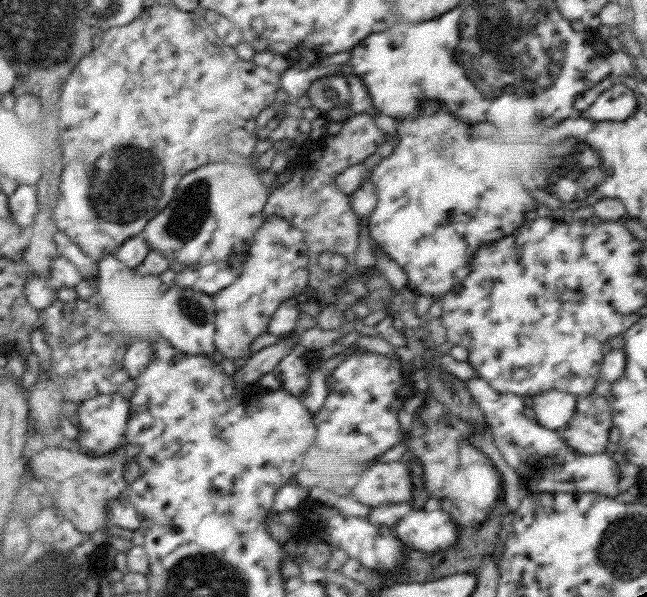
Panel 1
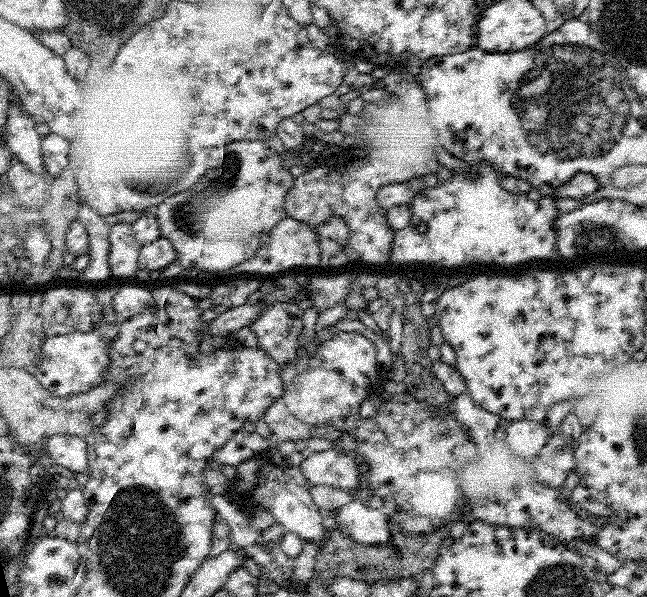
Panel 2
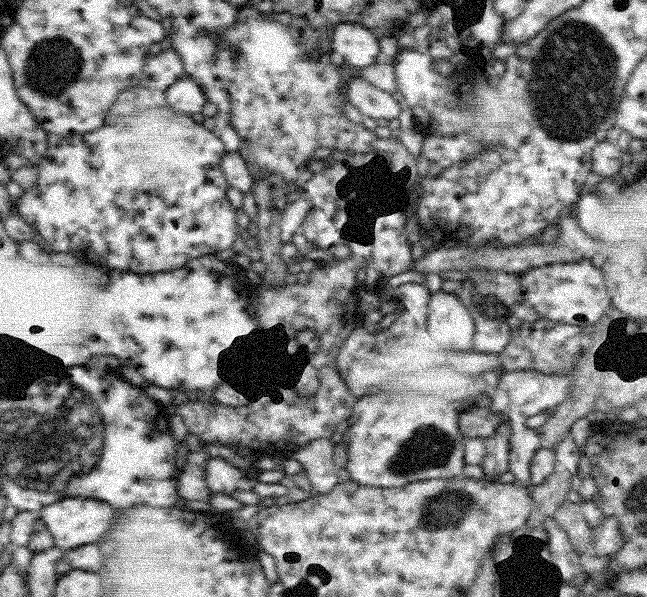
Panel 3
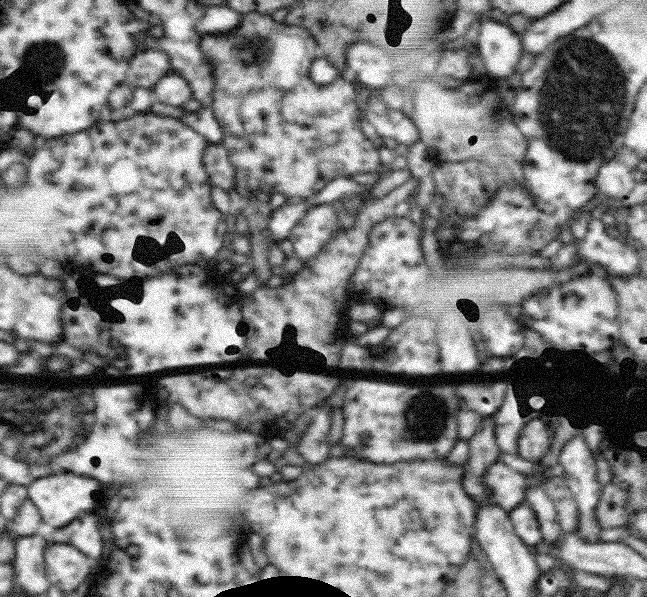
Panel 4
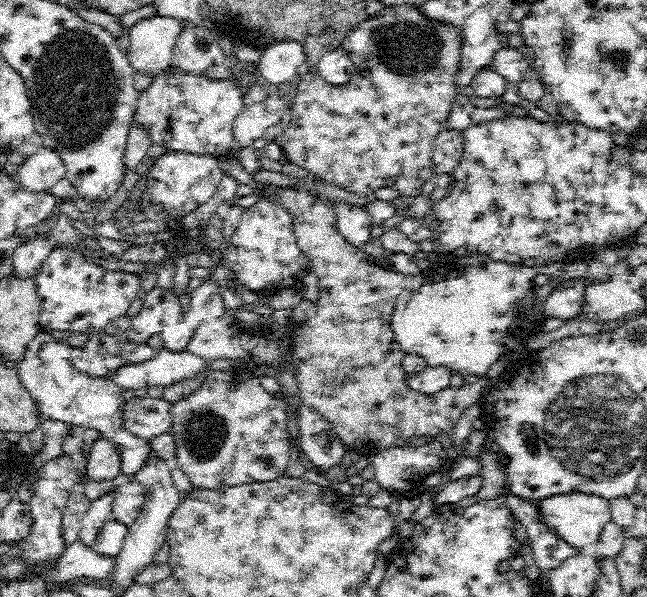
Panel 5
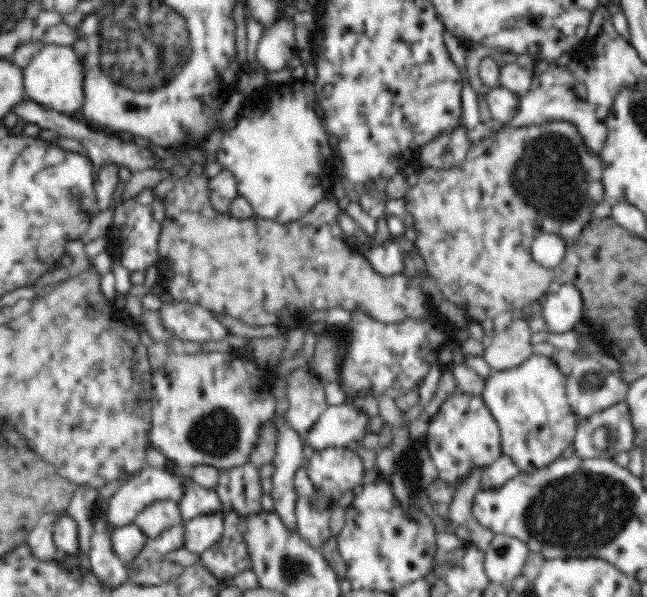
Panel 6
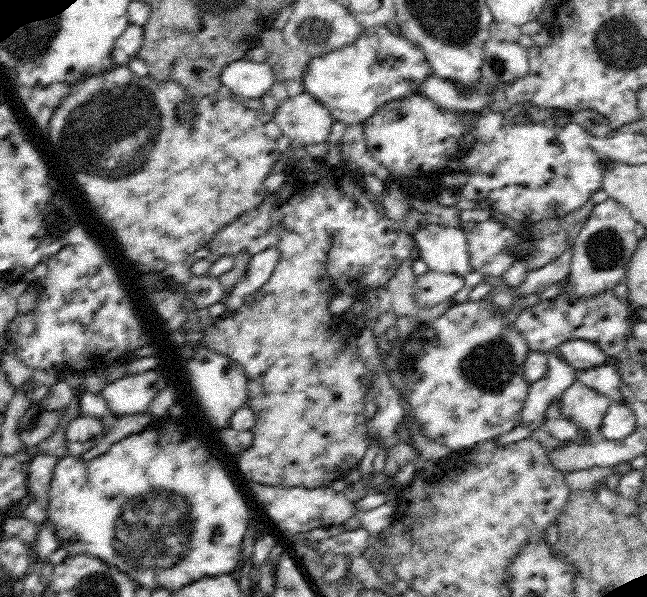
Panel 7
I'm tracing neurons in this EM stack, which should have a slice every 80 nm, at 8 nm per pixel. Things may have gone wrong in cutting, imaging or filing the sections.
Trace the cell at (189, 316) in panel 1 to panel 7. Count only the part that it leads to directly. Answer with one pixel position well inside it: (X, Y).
(445, 249)

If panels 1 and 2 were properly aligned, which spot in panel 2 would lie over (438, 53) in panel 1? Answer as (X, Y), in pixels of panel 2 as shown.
(501, 91)

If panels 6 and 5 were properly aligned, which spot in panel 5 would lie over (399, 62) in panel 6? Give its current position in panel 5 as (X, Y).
(551, 178)

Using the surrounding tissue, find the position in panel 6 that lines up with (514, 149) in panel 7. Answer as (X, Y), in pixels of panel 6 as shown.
(417, 542)

